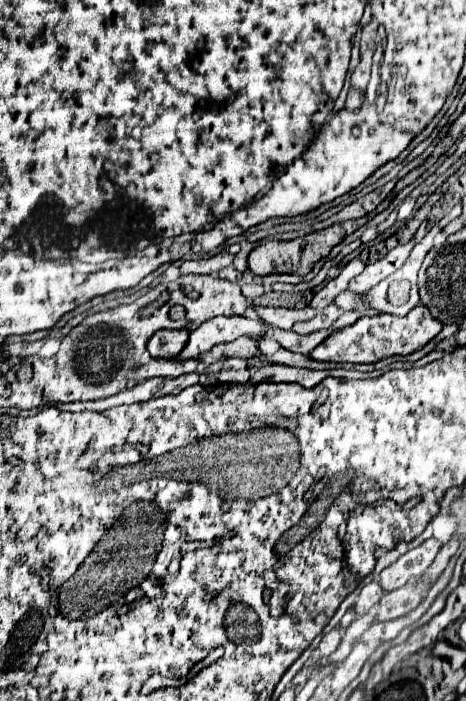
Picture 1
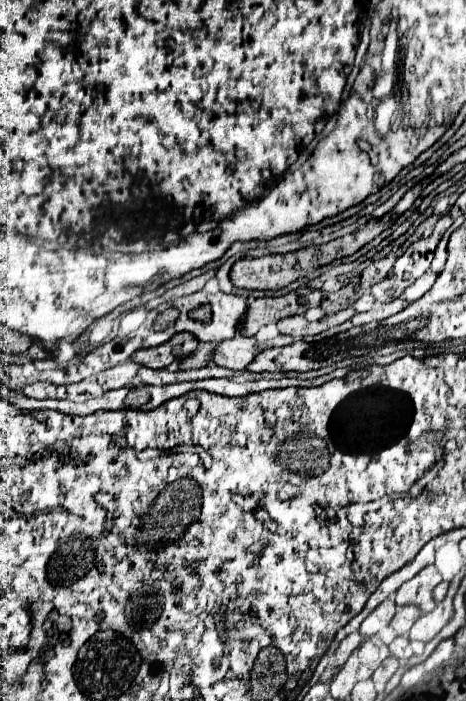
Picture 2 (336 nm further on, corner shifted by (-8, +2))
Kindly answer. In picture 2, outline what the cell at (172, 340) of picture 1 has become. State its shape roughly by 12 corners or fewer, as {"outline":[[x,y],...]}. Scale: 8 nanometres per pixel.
{"outline":[[180,332],[156,348],[134,352],[130,360],[160,370],[190,356],[198,346]]}

